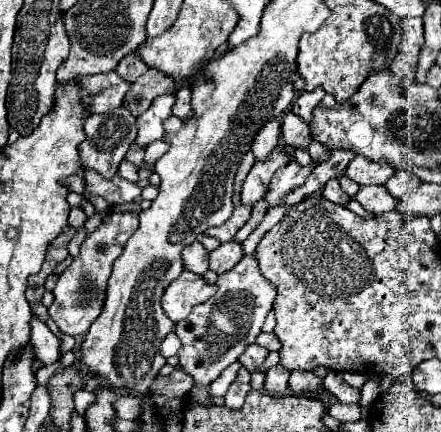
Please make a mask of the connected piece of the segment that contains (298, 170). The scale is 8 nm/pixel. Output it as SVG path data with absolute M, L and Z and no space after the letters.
M312 159L312 163L306 165L306 167L298 165L296 161L290 161L282 169L278 169L278 173L274 173L274 181L270 181L270 191L268 191L268 197L266 197L268 205L276 207L278 201L282 201L282 197L288 191L300 187L306 181L306 177L312 173L314 167L316 167L316 161Z

